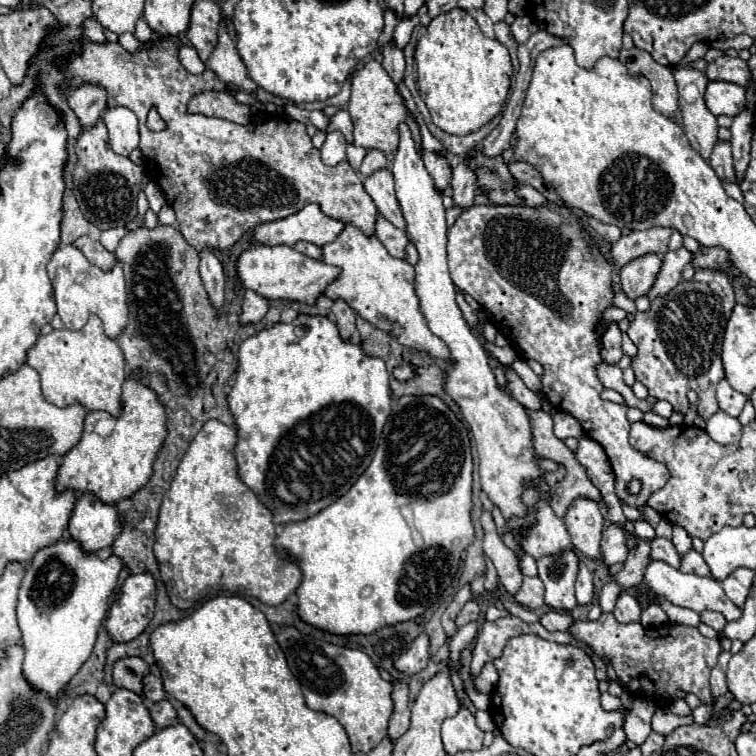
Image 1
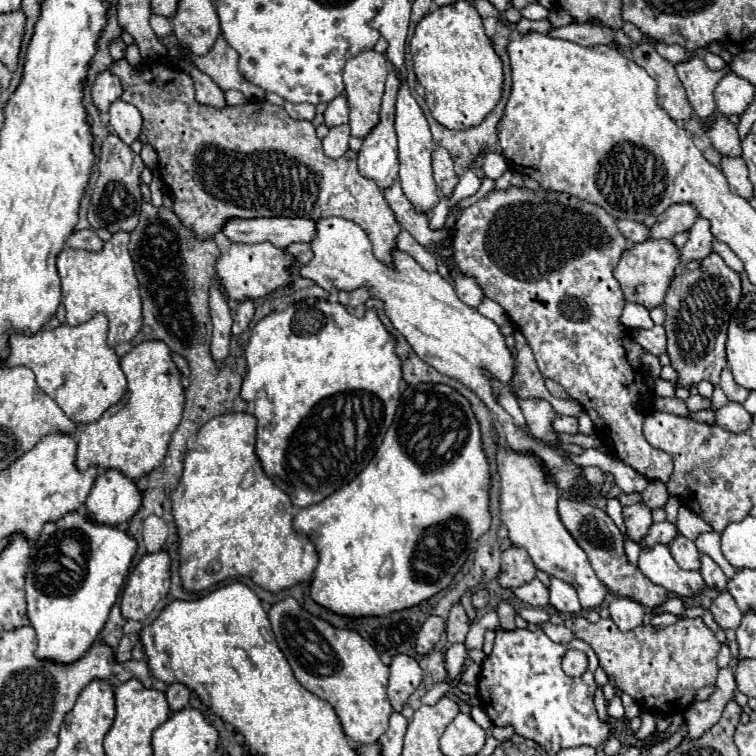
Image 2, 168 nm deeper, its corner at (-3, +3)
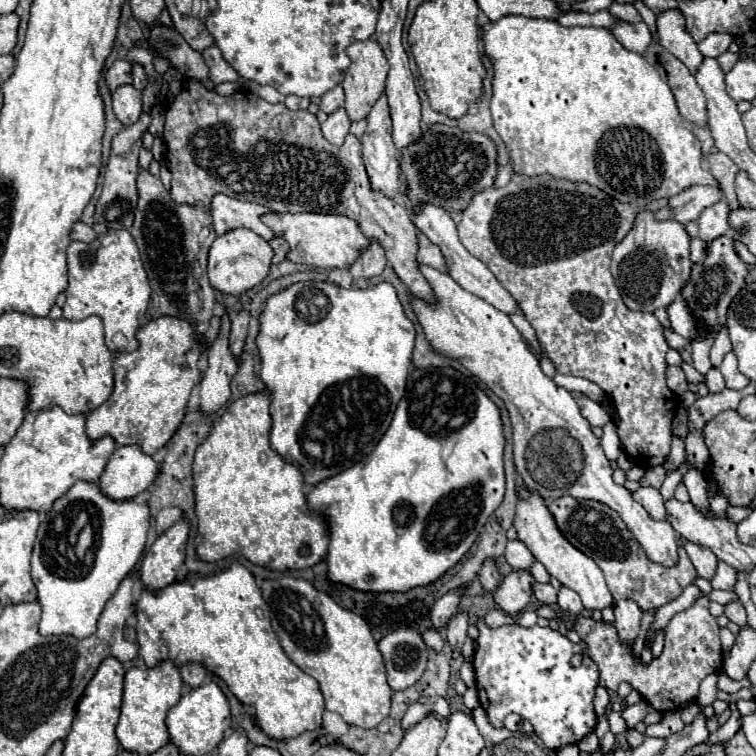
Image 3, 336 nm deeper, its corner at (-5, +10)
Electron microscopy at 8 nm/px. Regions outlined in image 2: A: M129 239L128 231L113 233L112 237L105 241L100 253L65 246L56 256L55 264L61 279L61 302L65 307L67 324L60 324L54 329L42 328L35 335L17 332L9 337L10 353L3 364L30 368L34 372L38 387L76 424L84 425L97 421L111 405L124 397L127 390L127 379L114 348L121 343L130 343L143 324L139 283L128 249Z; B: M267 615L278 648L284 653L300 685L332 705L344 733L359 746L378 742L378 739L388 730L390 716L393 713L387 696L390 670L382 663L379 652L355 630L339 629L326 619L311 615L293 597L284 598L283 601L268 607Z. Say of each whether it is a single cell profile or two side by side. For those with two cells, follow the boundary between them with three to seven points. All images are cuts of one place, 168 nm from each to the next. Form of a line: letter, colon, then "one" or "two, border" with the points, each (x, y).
A: two, border (66, 324), (80, 324), (101, 312), (108, 323), (107, 343), (113, 348)
B: one

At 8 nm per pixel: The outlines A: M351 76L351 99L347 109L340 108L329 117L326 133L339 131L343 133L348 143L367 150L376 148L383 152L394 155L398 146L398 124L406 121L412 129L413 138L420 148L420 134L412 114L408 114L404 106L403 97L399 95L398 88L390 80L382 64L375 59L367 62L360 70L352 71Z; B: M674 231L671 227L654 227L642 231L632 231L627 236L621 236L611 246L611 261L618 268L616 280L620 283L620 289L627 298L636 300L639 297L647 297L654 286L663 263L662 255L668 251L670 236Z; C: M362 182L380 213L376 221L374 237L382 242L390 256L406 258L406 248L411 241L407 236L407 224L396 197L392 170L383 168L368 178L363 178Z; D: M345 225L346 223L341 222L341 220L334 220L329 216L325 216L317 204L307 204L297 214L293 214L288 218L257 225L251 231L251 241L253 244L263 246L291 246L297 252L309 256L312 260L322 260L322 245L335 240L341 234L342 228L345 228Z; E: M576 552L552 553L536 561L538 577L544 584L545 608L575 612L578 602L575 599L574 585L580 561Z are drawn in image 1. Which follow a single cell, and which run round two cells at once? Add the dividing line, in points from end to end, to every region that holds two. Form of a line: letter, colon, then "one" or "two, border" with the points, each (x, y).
A: two, border (347, 109), (352, 122), (352, 142)
B: two, border (660, 256), (657, 253), (645, 253), (638, 255), (618, 268)
C: two, border (379, 215), (382, 215), (395, 226), (405, 231)
D: two, border (292, 246), (298, 241), (304, 240), (320, 247)
E: one

